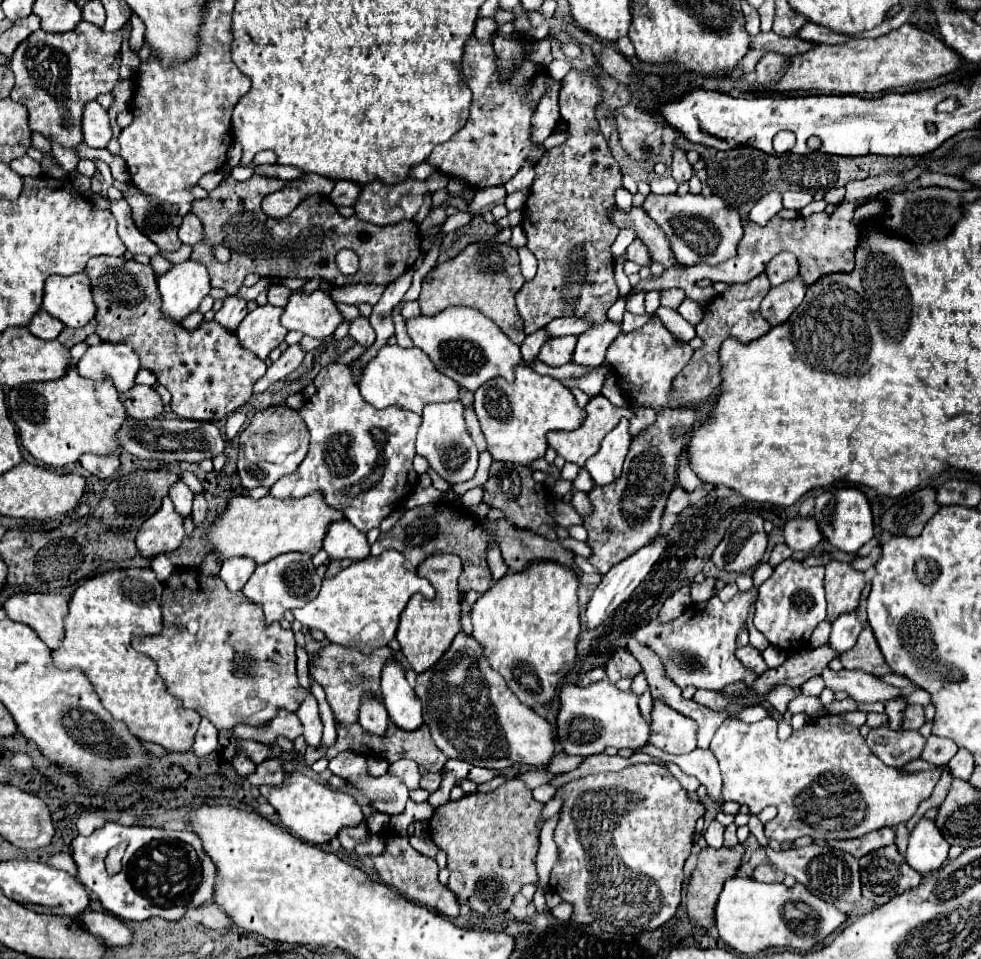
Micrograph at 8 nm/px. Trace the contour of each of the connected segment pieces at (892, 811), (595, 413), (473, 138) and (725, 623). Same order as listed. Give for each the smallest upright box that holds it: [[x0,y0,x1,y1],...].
[[711,715,941,843],[549,395,635,465],[427,37,547,189],[635,591,755,691]]

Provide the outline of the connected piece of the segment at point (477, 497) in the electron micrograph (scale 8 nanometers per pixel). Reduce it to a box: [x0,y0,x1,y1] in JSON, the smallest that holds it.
[461,487,483,507]

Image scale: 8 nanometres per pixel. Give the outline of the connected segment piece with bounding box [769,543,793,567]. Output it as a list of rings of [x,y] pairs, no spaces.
[[[783,543],[783,545],[777,545],[773,551],[771,551],[771,557],[769,557],[769,565],[771,567],[777,567],[781,561],[785,561],[787,557],[791,557],[791,549]]]

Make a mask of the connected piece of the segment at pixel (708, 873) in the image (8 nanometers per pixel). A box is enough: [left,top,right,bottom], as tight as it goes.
[687,845,743,929]

